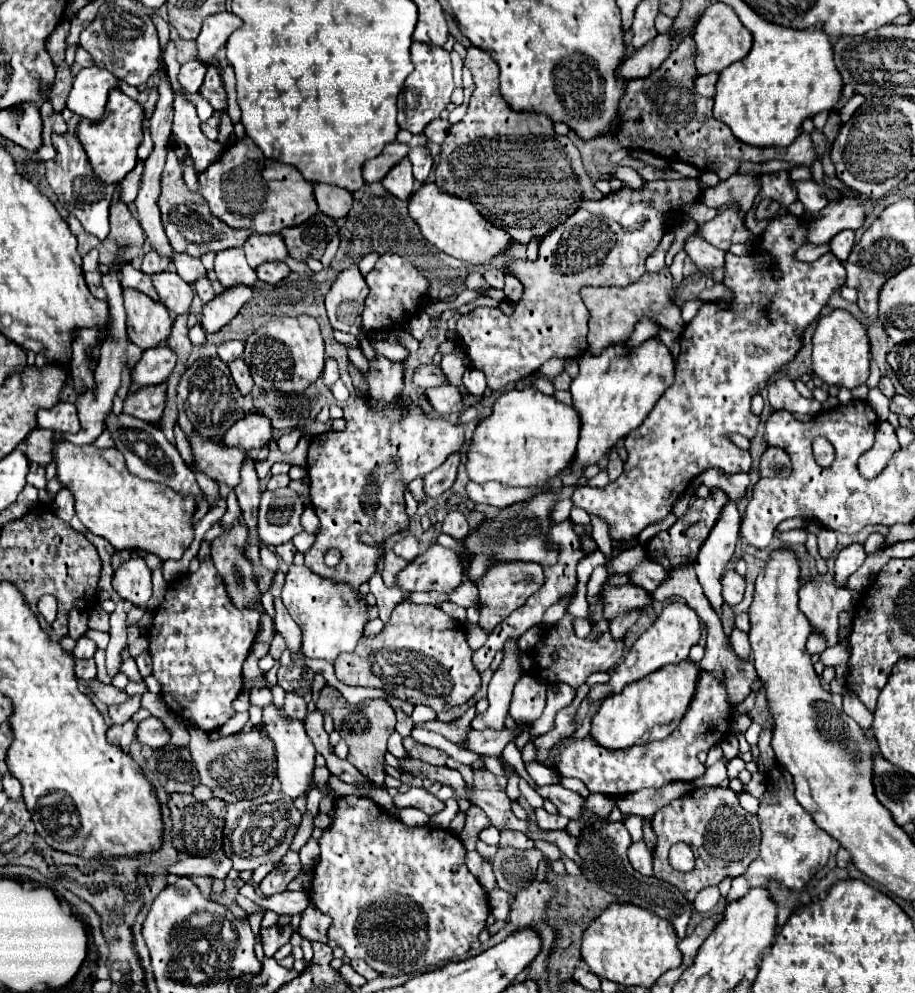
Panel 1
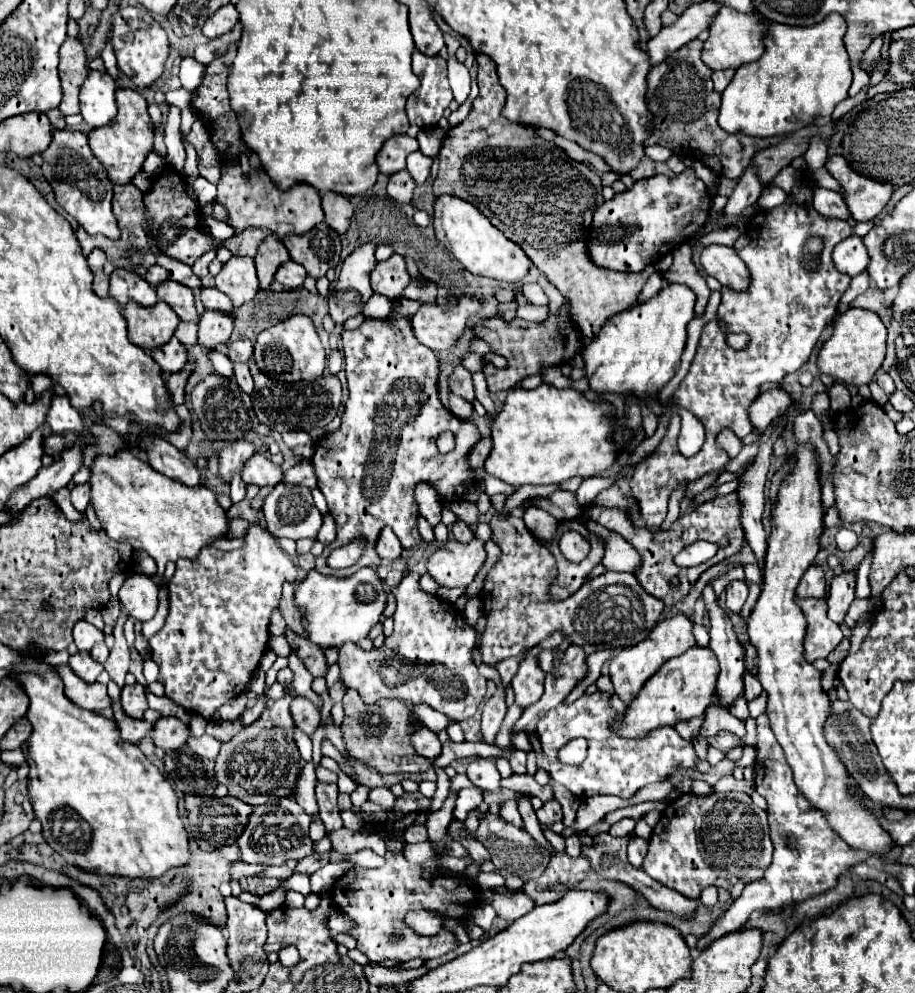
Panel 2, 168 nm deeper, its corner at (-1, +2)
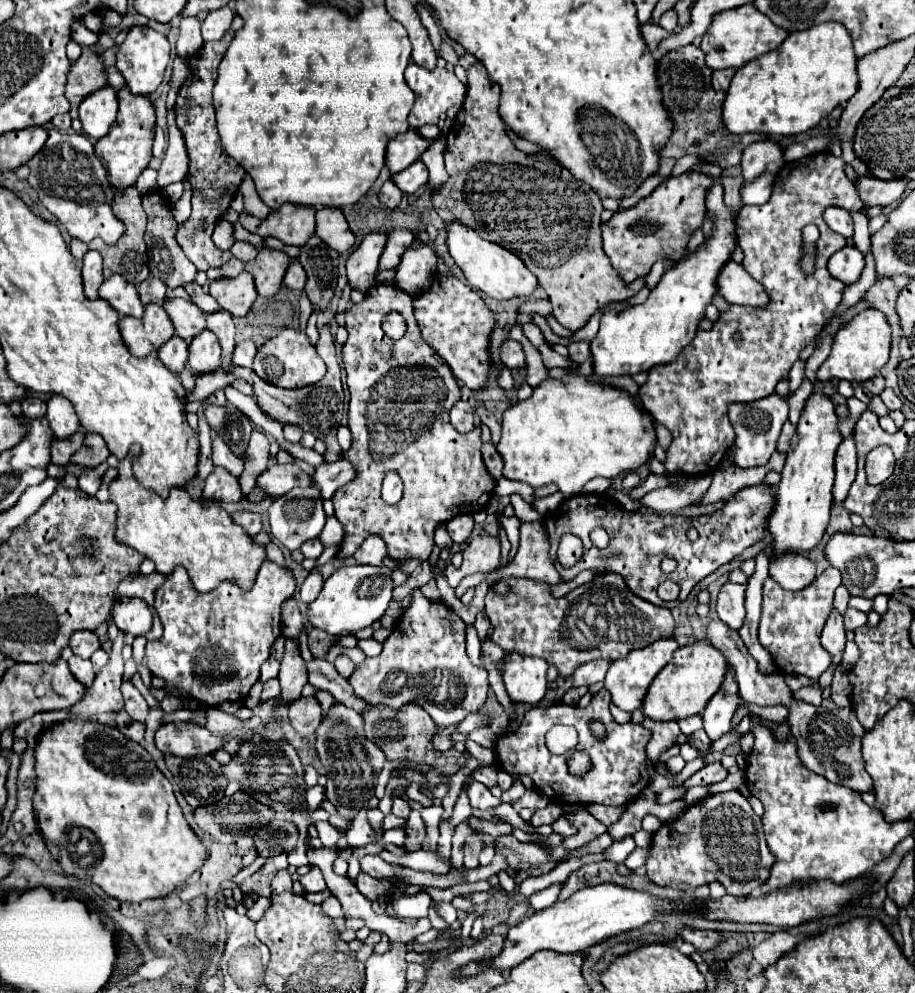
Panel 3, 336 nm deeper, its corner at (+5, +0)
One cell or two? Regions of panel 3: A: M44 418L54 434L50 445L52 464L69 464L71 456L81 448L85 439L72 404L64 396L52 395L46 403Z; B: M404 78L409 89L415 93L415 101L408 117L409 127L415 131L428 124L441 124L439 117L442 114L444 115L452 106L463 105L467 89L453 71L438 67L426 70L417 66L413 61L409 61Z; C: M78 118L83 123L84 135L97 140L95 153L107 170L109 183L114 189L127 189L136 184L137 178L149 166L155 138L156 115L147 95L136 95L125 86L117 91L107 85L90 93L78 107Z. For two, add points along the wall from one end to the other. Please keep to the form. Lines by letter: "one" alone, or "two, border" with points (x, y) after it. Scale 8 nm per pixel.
A: two, border (80, 430), (75, 431), (65, 439), (54, 438)
B: one
C: two, border (117, 93), (115, 119), (108, 131), (97, 140)

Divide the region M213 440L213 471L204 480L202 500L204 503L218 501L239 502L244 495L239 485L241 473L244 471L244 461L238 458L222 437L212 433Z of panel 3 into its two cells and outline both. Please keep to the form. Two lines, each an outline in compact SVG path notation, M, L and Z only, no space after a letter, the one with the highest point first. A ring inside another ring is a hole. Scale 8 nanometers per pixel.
M212 433L211 440L213 440L213 464L214 467L222 467L229 471L232 476L240 478L244 471L244 461L238 458L231 449L227 447L227 443L223 441L222 437Z
M213 467L213 471L203 482L202 500L204 503L218 501L239 502L244 495L236 476L222 467Z

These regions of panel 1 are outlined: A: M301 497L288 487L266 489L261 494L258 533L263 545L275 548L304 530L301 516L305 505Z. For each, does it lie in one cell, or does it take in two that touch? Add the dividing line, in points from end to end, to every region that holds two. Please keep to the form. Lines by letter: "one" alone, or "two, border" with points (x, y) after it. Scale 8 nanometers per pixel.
A: one

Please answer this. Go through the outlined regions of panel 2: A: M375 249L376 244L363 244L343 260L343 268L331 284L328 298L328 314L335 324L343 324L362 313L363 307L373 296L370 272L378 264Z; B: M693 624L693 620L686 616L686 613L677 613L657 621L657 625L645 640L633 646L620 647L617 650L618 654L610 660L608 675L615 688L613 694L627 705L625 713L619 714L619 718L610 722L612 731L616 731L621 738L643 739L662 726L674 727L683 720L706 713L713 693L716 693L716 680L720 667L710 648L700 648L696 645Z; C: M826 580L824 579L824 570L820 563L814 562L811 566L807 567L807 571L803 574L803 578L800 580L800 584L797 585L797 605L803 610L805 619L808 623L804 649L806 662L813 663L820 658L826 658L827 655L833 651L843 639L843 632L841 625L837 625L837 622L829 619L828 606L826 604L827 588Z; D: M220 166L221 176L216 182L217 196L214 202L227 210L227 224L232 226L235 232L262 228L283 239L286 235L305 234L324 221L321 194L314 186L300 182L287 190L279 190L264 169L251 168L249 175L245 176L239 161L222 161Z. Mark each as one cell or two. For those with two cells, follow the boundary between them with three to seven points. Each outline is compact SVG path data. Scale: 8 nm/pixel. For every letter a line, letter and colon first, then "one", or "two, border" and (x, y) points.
A: one
B: two, border (695, 645), (693, 644), (683, 653), (669, 658), (640, 687), (636, 696), (628, 705)
C: two, border (798, 597), (812, 598), (825, 600)
D: one

